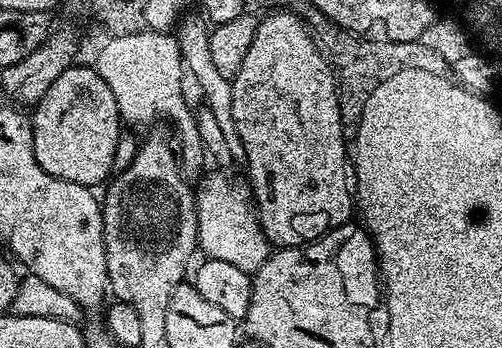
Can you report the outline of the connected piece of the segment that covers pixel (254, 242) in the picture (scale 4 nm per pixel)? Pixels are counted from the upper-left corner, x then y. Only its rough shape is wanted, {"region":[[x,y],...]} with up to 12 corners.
{"region":[[220,170],[195,185],[201,255],[255,273],[272,245]]}

